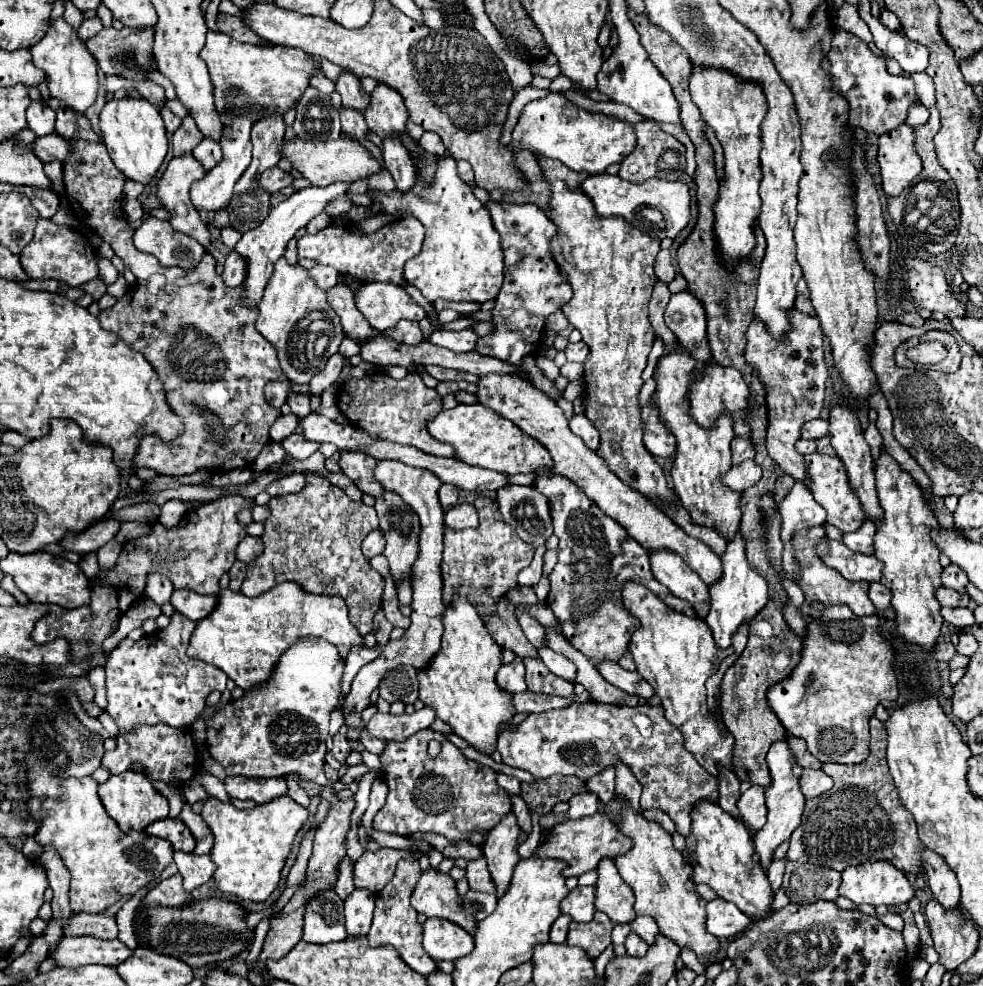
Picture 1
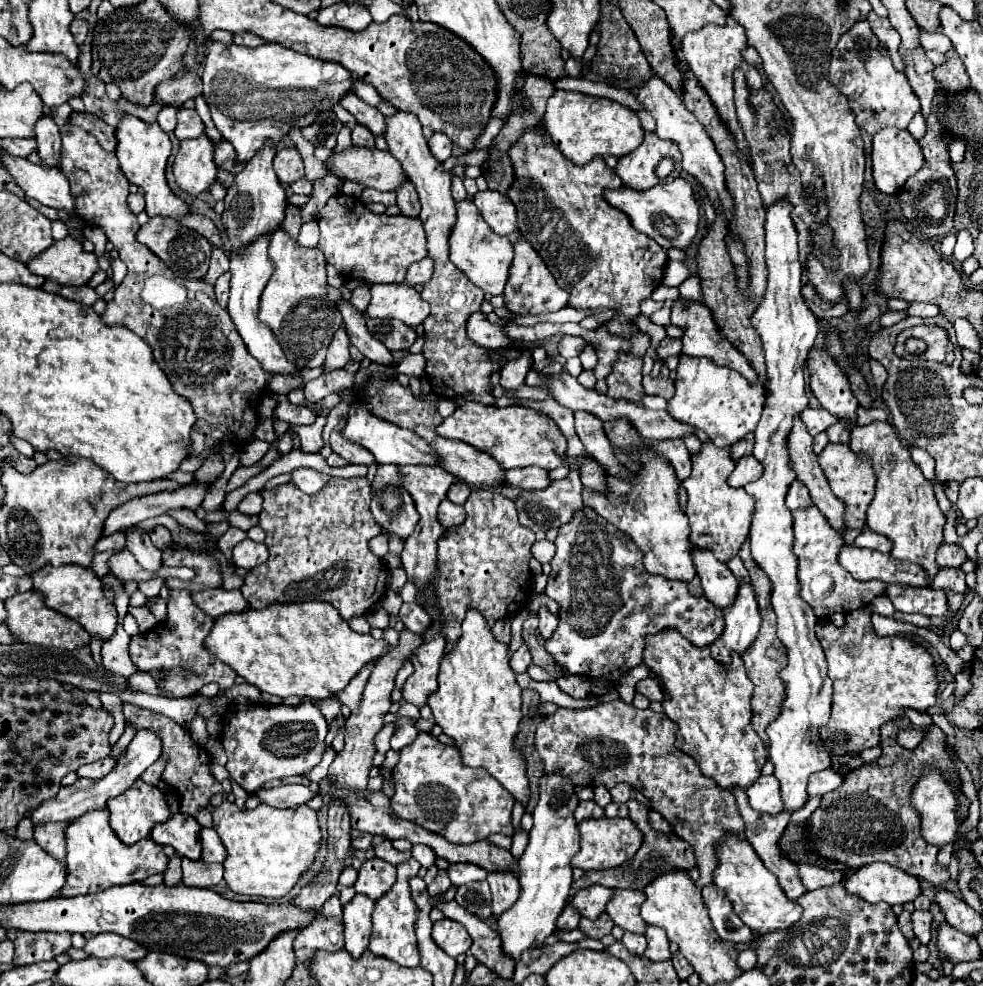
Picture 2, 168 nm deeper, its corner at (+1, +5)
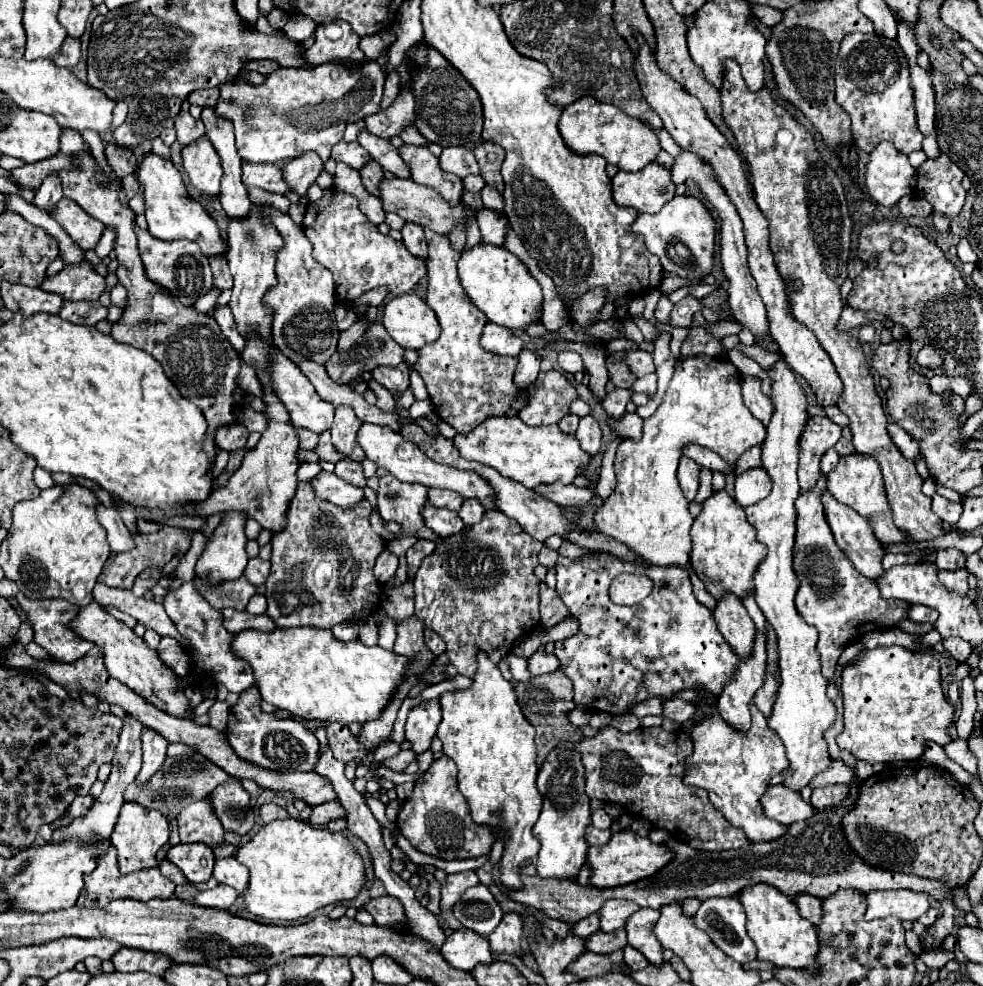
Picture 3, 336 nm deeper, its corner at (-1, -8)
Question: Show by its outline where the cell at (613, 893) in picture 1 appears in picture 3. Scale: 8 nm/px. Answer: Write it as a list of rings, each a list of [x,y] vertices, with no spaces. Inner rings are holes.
[[[639,909],[631,919],[627,919],[627,943],[635,949],[639,949],[649,963],[661,965],[663,963],[663,947],[653,935],[653,925],[659,919],[659,911],[655,909]]]

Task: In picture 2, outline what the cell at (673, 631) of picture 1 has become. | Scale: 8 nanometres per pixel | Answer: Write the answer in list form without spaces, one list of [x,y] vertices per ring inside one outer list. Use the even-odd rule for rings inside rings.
[[[665,630],[649,636],[643,662],[663,682],[665,698],[661,704],[679,728],[675,746],[689,754],[703,776],[713,778],[721,788],[749,788],[761,776],[761,768],[767,762],[767,748],[751,728],[753,682],[745,674],[741,656],[733,654],[731,666],[723,668],[711,658],[709,650],[697,650],[677,630]]]

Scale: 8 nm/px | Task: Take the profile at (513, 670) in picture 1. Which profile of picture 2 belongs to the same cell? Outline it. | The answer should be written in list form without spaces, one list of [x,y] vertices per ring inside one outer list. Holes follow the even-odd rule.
[[[523,644],[523,646],[513,654],[513,658],[511,658],[511,668],[513,668],[513,672],[521,674],[521,672],[527,670],[529,664],[531,664],[531,652],[529,652],[529,646]]]

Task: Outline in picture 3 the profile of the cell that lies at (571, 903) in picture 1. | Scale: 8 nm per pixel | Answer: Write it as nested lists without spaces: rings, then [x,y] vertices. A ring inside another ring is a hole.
[[[611,899],[607,903],[603,903],[601,911],[599,911],[599,921],[601,921],[601,931],[609,933],[615,929],[625,927],[625,921],[631,913],[635,913],[639,909],[637,903],[629,903],[623,899]]]

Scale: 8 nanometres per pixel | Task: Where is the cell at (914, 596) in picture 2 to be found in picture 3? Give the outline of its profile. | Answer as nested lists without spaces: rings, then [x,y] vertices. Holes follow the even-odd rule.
[[[911,605],[907,611],[909,621],[913,623],[935,623],[937,621],[937,611],[925,605]]]

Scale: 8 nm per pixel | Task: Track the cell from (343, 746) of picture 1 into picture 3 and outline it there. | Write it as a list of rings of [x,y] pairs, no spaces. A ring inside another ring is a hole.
[[[329,723],[327,725],[327,739],[333,755],[345,763],[359,759],[363,755],[363,749],[359,747],[359,741],[349,731],[347,725],[341,723]]]

